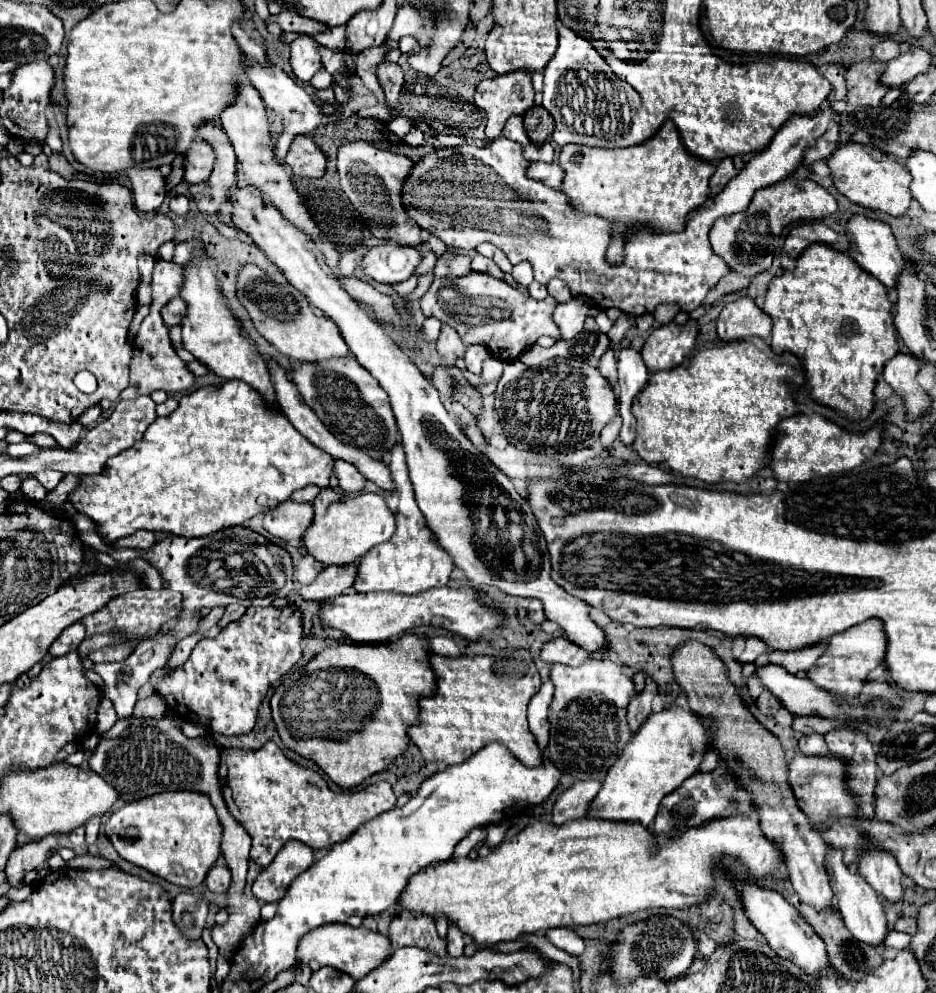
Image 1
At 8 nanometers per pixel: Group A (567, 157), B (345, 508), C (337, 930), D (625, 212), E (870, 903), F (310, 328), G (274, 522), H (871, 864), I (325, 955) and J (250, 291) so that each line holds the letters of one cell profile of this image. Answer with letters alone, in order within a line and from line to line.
A D
B
C I
E
F J
G
H

